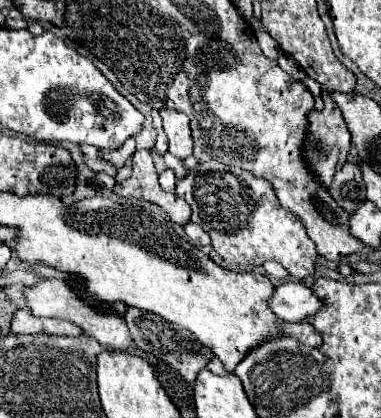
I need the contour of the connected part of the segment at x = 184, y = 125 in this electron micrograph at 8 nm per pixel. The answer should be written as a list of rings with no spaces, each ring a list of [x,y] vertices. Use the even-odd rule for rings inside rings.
[[[162,109],[162,127],[168,135],[168,143],[170,143],[170,153],[186,159],[192,155],[194,151],[194,143],[192,143],[192,135],[190,135],[190,123],[188,117],[180,111],[172,111],[172,109]]]

